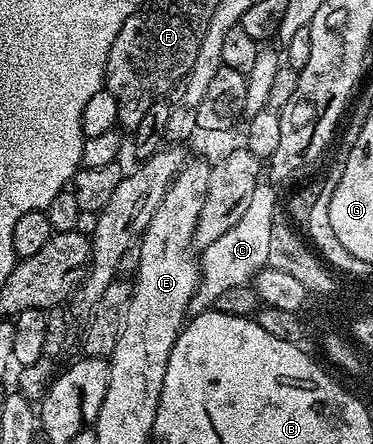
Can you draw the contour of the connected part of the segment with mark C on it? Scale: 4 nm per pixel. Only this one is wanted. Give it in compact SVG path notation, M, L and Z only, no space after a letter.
M264 181L256 183L253 196L242 213L241 220L228 229L217 241L211 242L201 250L198 262L201 267L199 289L191 299L188 312L191 316L213 310L215 303L228 289L245 286L255 278L261 268L268 265L268 220L264 218Z

